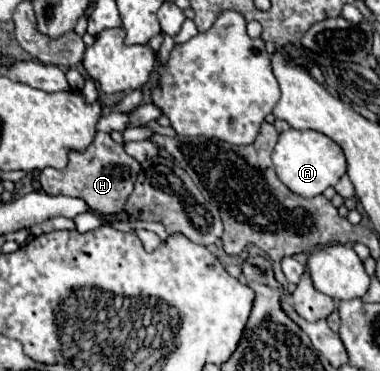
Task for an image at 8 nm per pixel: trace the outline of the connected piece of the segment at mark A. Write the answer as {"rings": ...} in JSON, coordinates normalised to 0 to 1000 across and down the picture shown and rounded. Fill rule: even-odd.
{"rings":[[[758,348],[737,358],[737,375],[721,396],[716,434],[726,450],[732,482],[789,531],[832,531],[858,504],[879,504],[889,482],[911,466],[911,429],[900,402],[853,358],[837,353],[784,353]]]}

